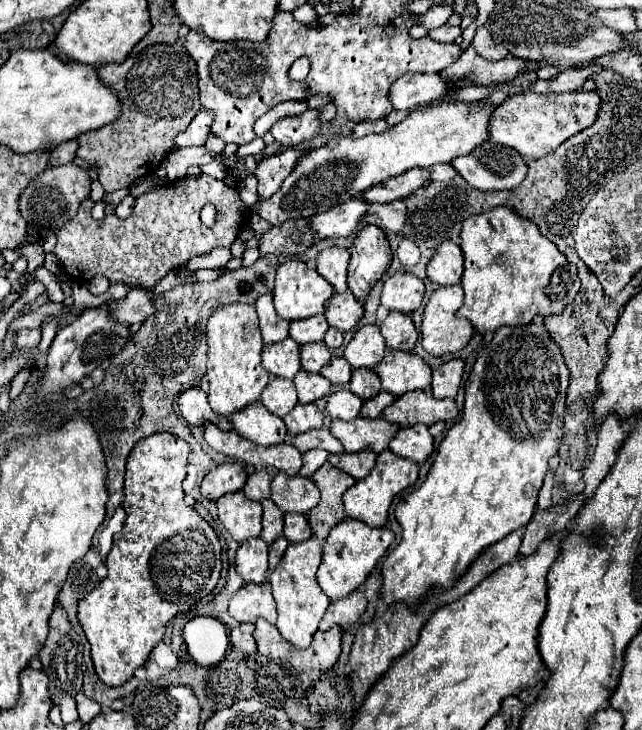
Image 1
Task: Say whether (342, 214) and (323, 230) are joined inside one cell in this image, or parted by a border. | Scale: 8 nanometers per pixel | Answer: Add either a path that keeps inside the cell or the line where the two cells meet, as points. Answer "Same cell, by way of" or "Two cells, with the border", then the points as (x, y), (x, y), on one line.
Same cell, by way of (333, 221)

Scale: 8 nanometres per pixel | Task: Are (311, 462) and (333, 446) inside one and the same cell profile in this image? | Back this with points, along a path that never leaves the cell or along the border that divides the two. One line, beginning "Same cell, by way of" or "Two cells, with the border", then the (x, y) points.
Two cells, with the border (302, 454), (306, 453), (307, 451), (310, 451), (311, 449), (318, 448), (328, 451), (328, 454)

